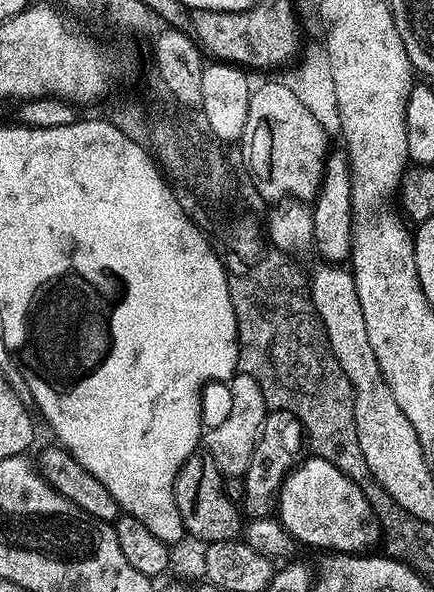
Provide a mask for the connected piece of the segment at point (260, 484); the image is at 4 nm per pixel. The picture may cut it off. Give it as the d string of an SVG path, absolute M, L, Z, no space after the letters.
M268 410L267 416L263 419L263 426L259 428L259 439L255 442L247 472L241 476L241 507L248 516L267 517L272 514L283 478L300 462L304 454L302 451L305 451L305 436L303 426L297 421L297 417L293 417L293 413L288 411Z

